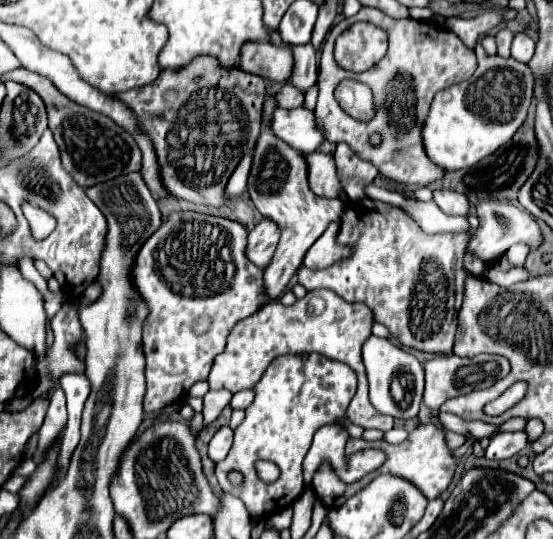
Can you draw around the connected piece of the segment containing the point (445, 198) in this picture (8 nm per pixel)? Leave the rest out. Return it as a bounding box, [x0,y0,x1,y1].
[435,190,469,216]

